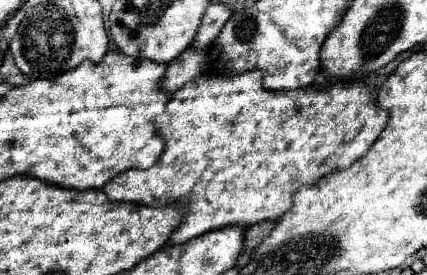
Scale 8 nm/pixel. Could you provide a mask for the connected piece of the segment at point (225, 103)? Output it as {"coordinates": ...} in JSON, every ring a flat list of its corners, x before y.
{"coordinates":[[257,68,241,72,241,74,233,74,233,76,207,76,205,74,205,76,199,76,197,80,187,82,187,86,183,86,181,90,173,92,165,112,159,114,159,118,155,120,155,126,159,128,159,134,165,138,165,152,161,154,161,158,147,170,127,170,127,172,115,176,111,182,107,182,103,186,103,192,111,200,125,200,125,202,147,204,147,206,151,206,151,204,163,206,163,204,169,204,169,202,189,204,187,216,183,218,177,232,171,234,171,238,169,238,169,244,183,244,183,242,187,242,187,240,191,240,195,236,201,236,201,234,205,234,209,230,215,230,215,228,233,226,233,224,253,226,253,224,259,224,259,222,263,222,267,218,283,216,287,210,291,210,293,194,301,186,313,186,319,178,323,178,323,174,329,174,333,170,341,170,341,168,351,166,357,158,361,158,375,144,375,140,379,138,379,134,383,132,383,128,389,122,389,112,383,110,377,104,375,92,371,92,371,88,365,82,335,82,335,84,331,84,327,88,307,86,307,88,297,88,297,90,291,90,291,92,275,92,275,90,267,90,263,86,263,74,265,74,265,70,257,70]]}

